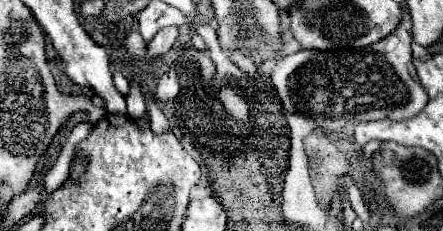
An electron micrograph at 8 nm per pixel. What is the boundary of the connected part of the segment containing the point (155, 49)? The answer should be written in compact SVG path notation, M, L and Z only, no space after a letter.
M169 25L169 27L161 29L161 31L151 39L151 43L147 45L147 57L157 59L157 57L165 55L165 53L173 47L173 43L177 41L177 35L179 35L179 27L177 27L177 25Z

